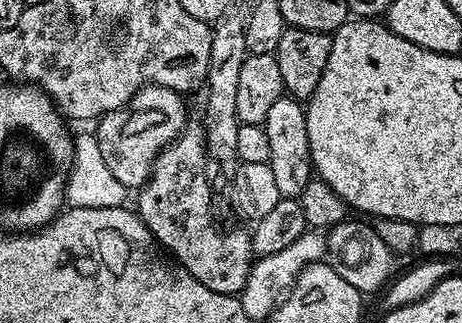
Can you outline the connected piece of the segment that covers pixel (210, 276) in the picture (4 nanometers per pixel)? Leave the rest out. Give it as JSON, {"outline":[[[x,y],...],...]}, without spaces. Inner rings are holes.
{"outline":[[[187,124],[178,138],[157,156],[151,177],[138,187],[139,218],[160,247],[185,267],[205,288],[222,294],[242,295],[251,272],[251,236],[244,230],[222,230],[211,215],[211,186],[207,183],[207,144],[202,125]]]}

